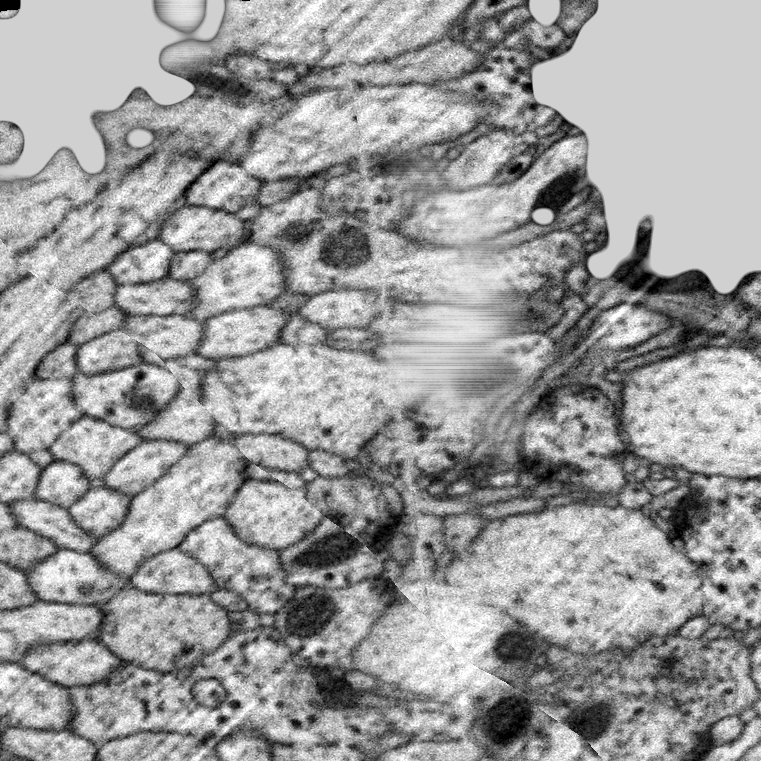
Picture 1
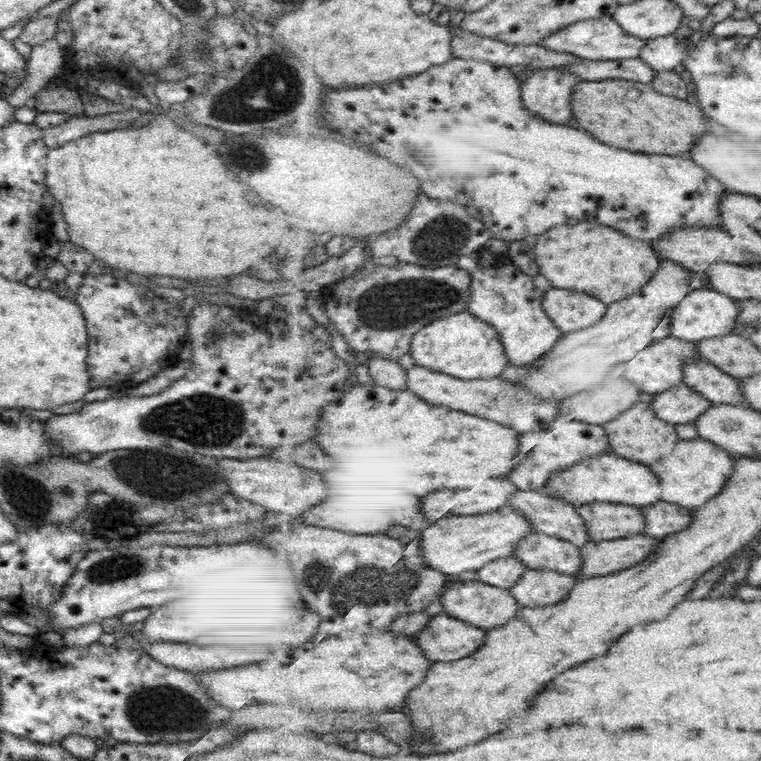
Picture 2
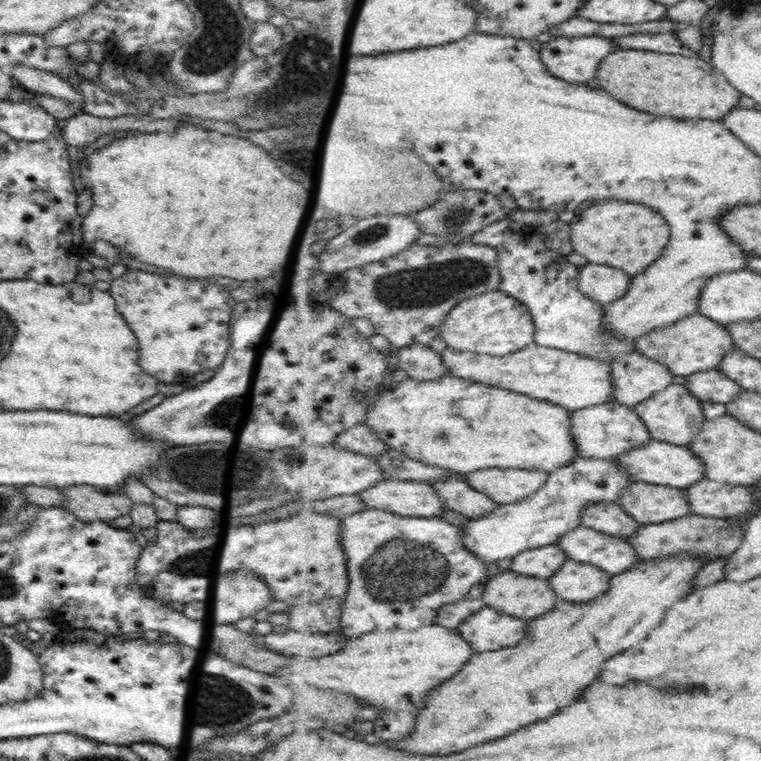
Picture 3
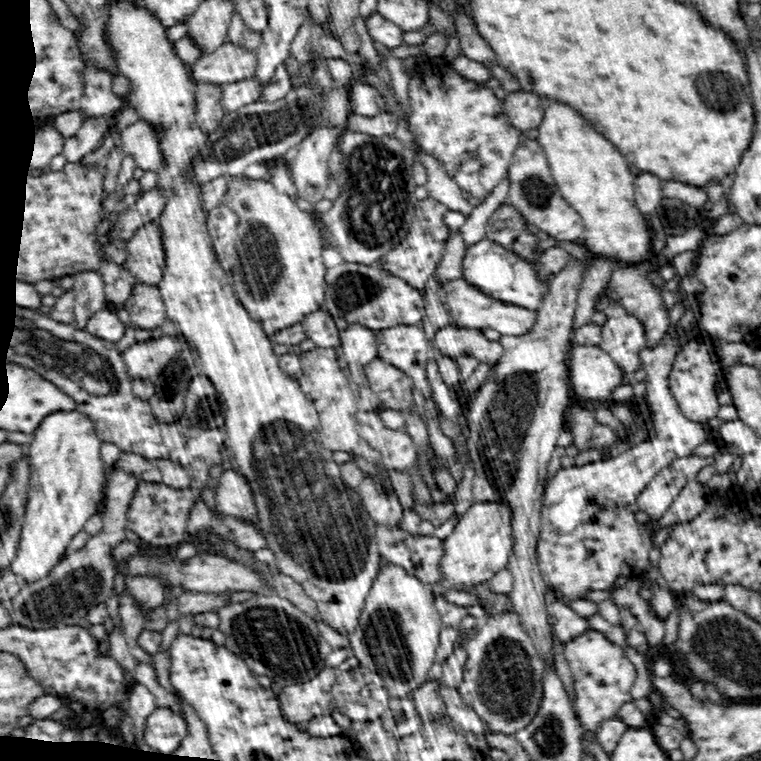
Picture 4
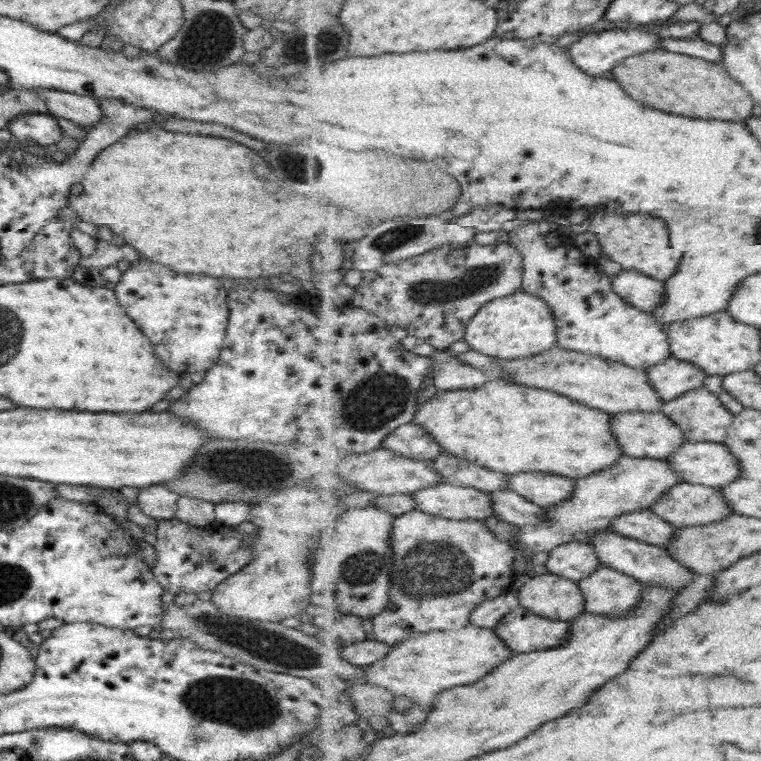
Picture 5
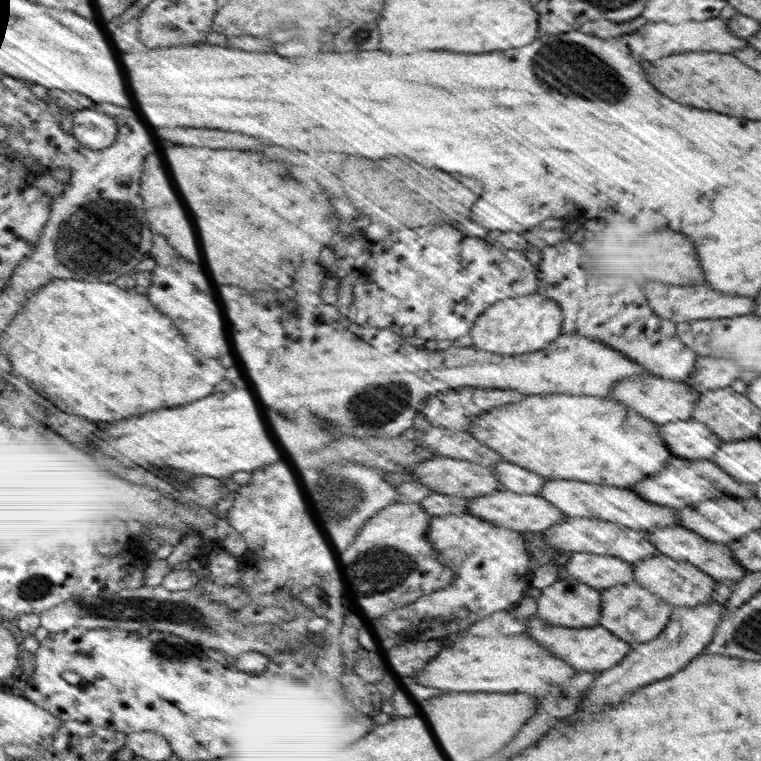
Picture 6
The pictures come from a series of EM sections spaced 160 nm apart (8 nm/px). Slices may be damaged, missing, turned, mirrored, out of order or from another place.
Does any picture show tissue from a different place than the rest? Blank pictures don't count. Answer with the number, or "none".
4

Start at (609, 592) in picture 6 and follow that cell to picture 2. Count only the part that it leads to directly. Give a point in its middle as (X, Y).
(537, 588)

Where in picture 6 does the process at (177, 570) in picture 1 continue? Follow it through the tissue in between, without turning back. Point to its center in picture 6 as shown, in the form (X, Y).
(699, 302)

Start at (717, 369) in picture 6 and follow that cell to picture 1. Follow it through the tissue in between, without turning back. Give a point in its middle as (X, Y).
(129, 473)

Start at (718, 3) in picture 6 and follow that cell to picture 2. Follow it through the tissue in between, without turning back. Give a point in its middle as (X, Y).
(605, 39)

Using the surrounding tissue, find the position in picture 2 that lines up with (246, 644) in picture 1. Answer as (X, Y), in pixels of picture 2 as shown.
(502, 223)

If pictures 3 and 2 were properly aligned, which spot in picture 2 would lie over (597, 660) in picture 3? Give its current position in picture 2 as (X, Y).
(570, 674)

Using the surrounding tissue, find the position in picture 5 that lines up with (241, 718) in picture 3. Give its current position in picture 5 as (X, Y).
(269, 723)

